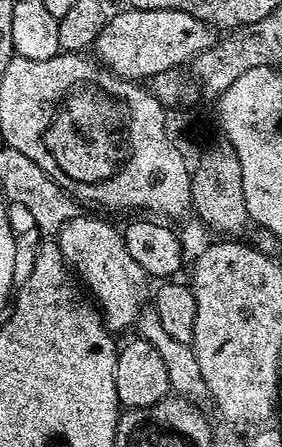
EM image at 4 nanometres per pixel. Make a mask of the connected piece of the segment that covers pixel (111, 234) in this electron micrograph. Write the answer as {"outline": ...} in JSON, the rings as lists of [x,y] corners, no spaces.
{"outline":[[[79,216],[65,223],[58,235],[58,241],[64,261],[75,271],[79,281],[87,287],[90,294],[92,289],[91,297],[102,311],[105,326],[113,332],[131,331],[140,311],[145,309],[147,302],[144,301],[147,298],[149,301],[150,279],[130,256],[130,252],[126,252],[123,233],[100,218]]]}

